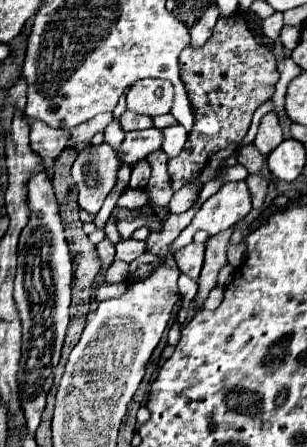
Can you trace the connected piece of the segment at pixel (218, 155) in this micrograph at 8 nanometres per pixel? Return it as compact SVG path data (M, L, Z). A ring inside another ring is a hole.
M235 18L217 20L211 40L197 50L185 48L179 56L179 64L183 82L187 84L195 106L195 126L191 130L187 150L169 160L169 176L175 190L187 182L205 184L213 178L223 160L229 158L245 138L253 112L271 98L279 78L271 50L261 46L249 28ZM215 62L223 62L221 68L215 70Z

